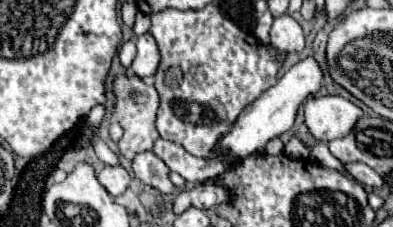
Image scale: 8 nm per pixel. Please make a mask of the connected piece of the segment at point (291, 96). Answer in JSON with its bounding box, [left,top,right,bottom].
[219,55,323,159]

